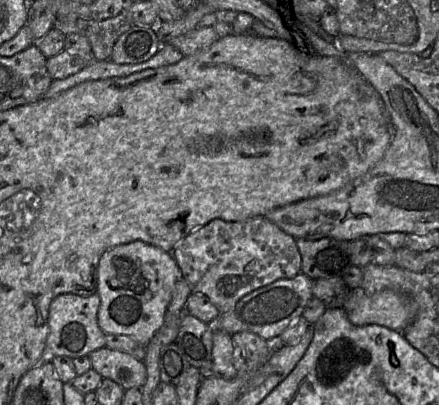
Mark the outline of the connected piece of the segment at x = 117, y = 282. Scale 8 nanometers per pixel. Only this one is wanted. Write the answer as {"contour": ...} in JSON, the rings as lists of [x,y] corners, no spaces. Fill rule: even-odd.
{"contour":[[[141,240],[109,248],[101,255],[96,267],[96,293],[100,297],[98,326],[105,334],[128,335],[145,347],[164,323],[175,284],[180,278],[180,269],[171,252]],[[114,260],[126,263],[126,270],[119,274]],[[128,263],[135,266],[135,275],[128,273]],[[135,277],[140,282],[135,282]]]}

